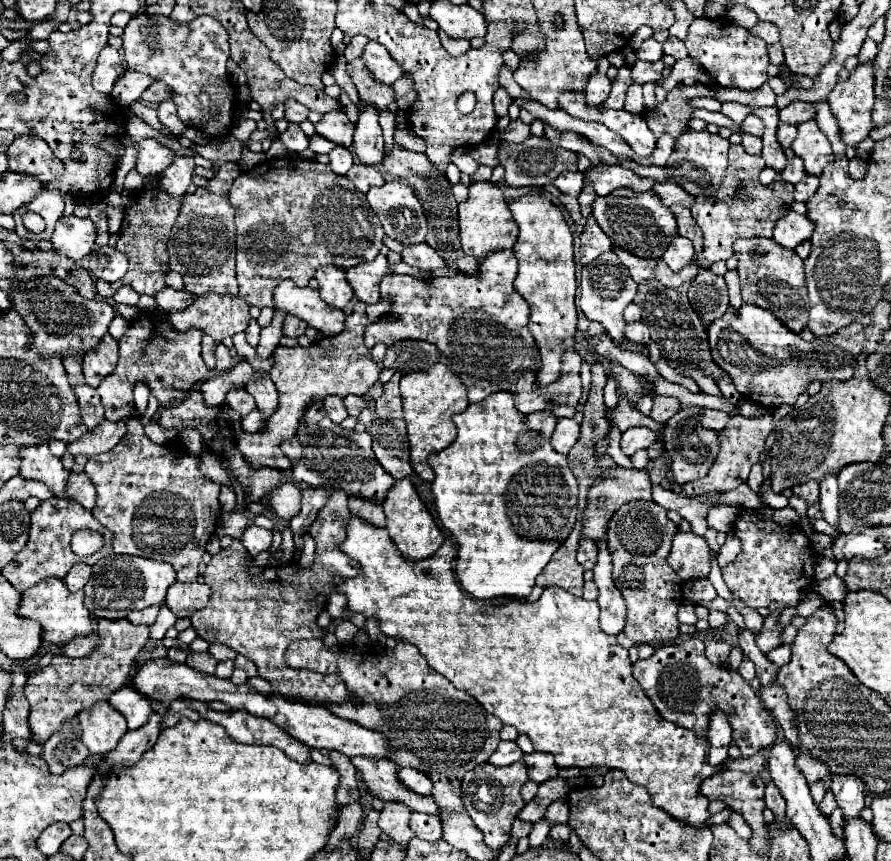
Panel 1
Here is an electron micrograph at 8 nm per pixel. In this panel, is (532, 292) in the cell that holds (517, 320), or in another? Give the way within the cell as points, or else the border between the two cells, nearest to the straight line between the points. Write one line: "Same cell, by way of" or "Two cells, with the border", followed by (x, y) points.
Two cells, with the border (516, 257), (518, 260), (518, 274), (514, 281), (514, 287), (530, 306), (528, 327), (533, 333), (537, 346), (540, 348), (540, 353)

